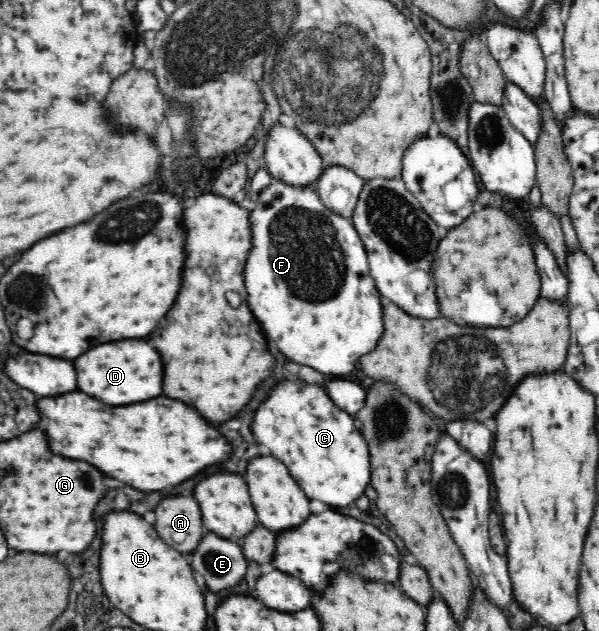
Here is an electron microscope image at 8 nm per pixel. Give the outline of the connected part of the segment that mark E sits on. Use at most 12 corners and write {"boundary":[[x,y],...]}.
{"boundary":[[214,532],[192,554],[206,589],[238,586],[248,564],[241,547]]}

